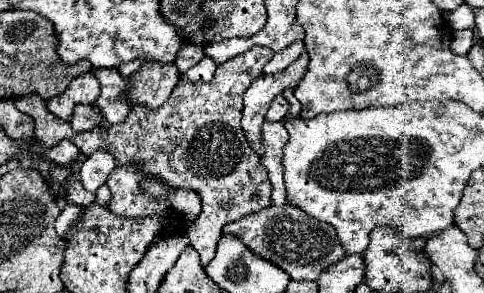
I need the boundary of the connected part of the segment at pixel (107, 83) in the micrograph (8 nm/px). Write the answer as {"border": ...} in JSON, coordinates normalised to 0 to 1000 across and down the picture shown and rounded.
{"border":[[[205,232],[196,246],[209,287],[209,328],[200,334],[205,369],[221,416],[254,416],[271,375],[267,341],[254,328],[267,314],[267,266],[250,259],[242,232]]]}

